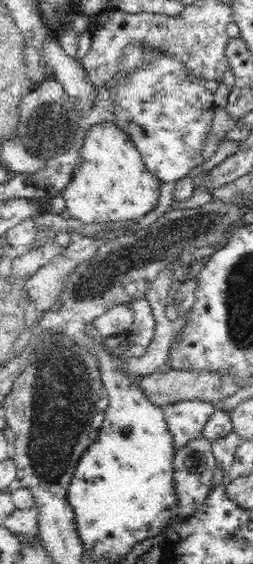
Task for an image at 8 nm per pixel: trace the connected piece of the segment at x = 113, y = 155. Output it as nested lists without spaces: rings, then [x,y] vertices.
[[[106,121],[94,123],[84,135],[79,151],[79,163],[61,196],[66,201],[66,210],[81,223],[106,223],[132,219],[139,221],[156,208],[162,184],[161,180],[146,168],[142,154],[128,132],[124,131],[116,121]]]

